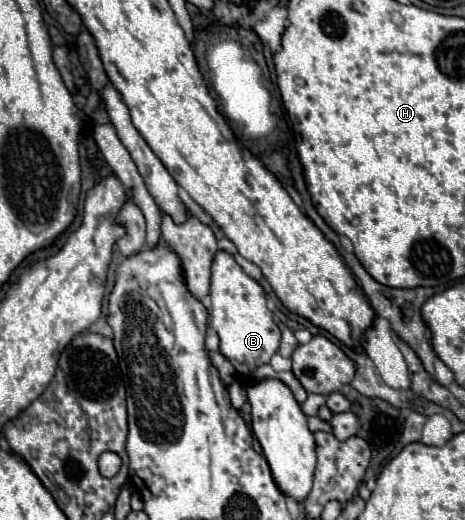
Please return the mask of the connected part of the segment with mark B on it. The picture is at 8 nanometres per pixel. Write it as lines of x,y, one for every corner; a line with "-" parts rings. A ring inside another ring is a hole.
219,251
211,267
211,325
219,335
219,351
225,355
241,383
251,383
251,373
271,361
279,349
281,331
267,309
263,287
251,279
233,259
231,253

